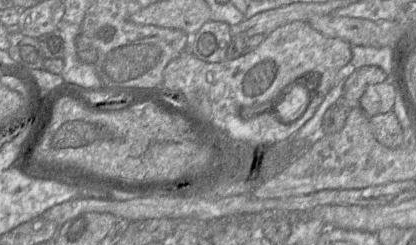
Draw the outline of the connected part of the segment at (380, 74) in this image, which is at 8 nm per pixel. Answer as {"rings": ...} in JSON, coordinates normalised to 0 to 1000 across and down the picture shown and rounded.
{"rings":[[[909,269],[856,278],[827,335],[825,412],[829,433],[837,441],[863,433],[863,408],[885,351],[918,339],[928,322],[930,302]]]}

